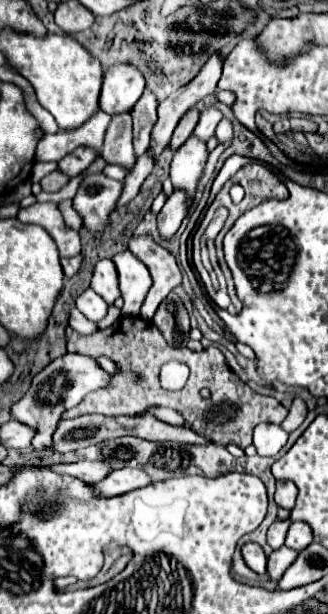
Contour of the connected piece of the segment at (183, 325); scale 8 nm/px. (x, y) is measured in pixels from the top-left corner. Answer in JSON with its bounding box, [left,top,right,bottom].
[152,292,190,346]

